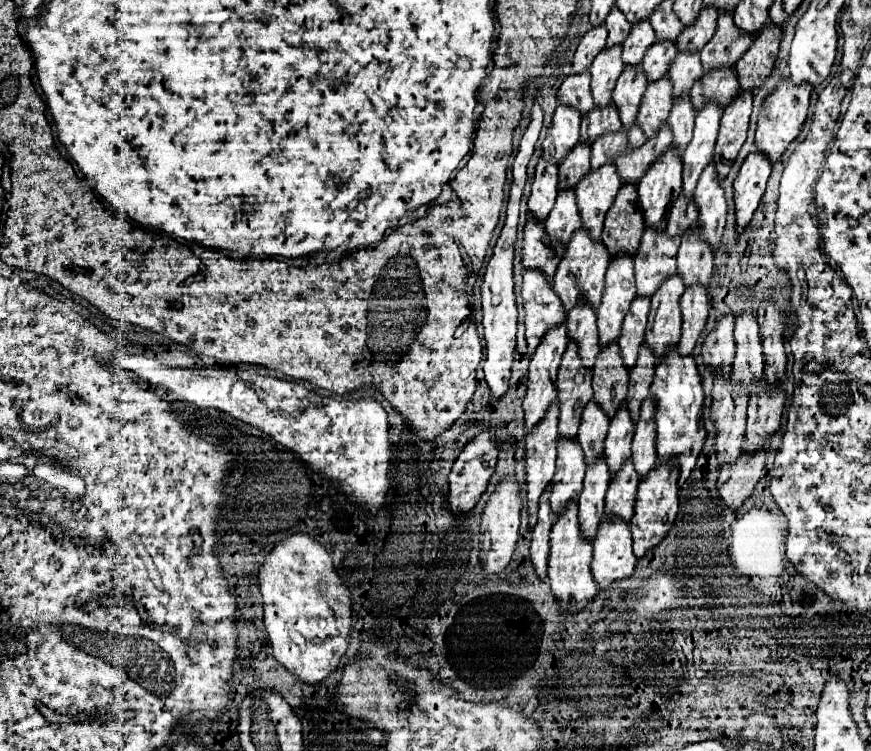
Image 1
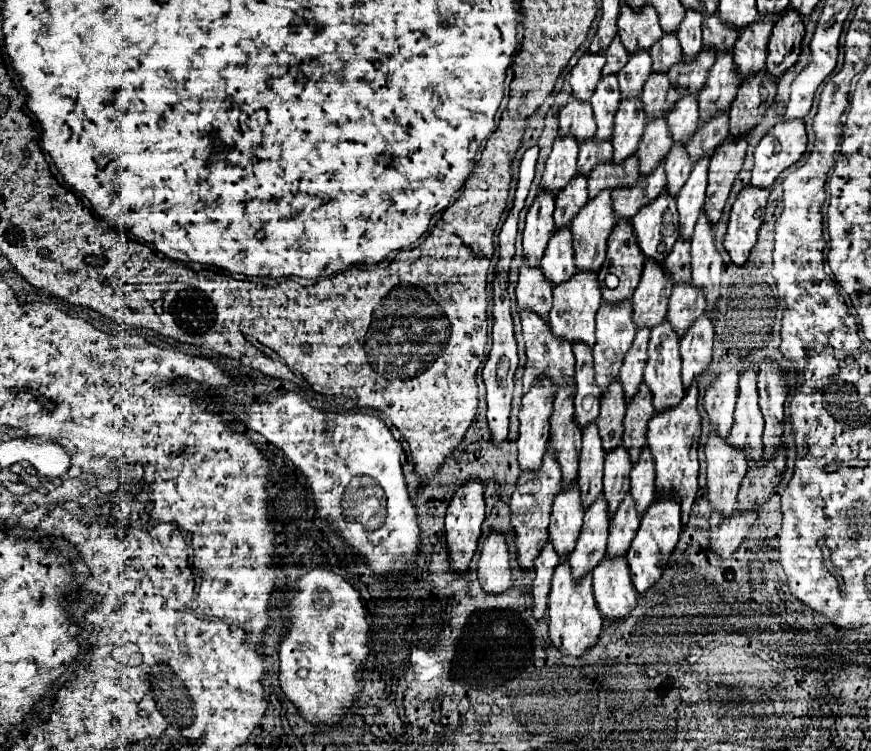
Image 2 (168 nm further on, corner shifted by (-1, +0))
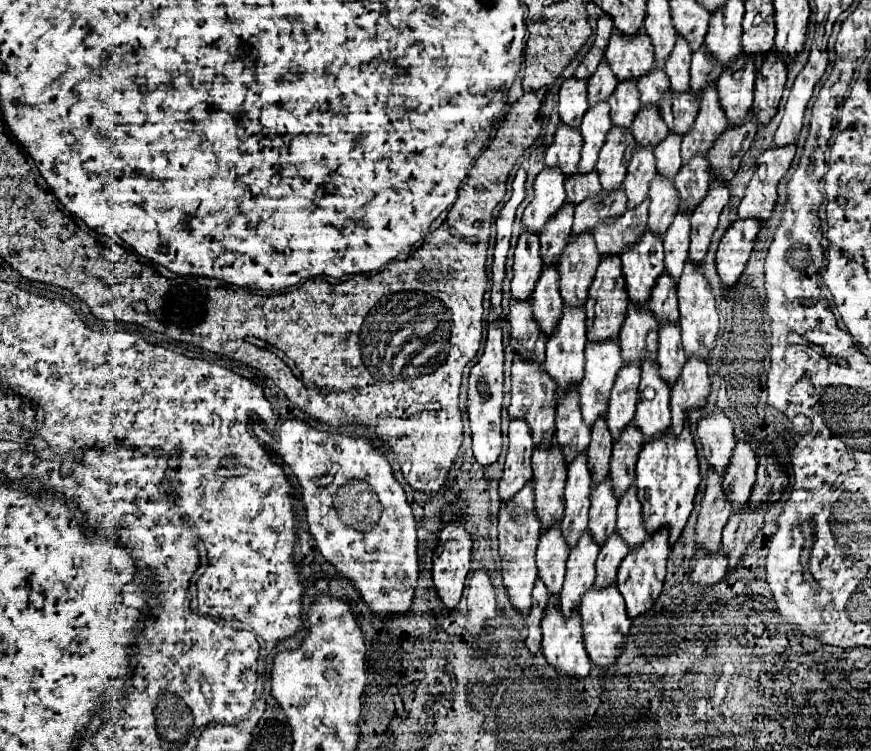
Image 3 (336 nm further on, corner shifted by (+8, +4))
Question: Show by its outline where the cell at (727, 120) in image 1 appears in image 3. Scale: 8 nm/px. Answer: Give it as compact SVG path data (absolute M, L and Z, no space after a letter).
M711 182L709 194L705 200L693 210L691 214L691 248L689 248L689 262L695 266L701 266L709 244L711 236L719 224L719 214L721 208L729 202L729 190L725 186L717 186L717 182Z

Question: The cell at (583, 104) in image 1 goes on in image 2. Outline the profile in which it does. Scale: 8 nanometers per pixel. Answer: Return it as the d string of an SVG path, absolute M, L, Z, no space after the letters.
M570 98L560 110L560 134L576 134L578 142L596 134L596 122L590 102Z

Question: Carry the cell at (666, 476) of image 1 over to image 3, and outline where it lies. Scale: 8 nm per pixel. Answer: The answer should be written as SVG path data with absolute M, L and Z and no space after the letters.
M659 530L659 534L649 536L639 548L631 550L631 554L627 554L627 558L621 562L619 574L617 574L617 588L619 588L621 596L625 598L627 614L629 614L631 620L635 620L637 616L649 612L653 608L655 600L659 598L659 594L663 590L665 574L667 574L667 570L665 570L667 556L669 556L667 530Z

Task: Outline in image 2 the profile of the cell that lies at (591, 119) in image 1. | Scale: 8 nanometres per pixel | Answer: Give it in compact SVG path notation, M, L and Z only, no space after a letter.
M588 138L582 140L580 144L580 154L578 154L578 170L582 174L590 174L590 170L598 164L598 162L608 162L612 158L614 150L612 150L612 140L596 140L596 138Z

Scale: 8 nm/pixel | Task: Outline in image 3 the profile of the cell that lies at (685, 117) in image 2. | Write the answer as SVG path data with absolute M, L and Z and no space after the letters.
M669 134L669 136L655 148L657 174L665 176L667 180L673 180L673 178L677 176L677 170L681 168L679 146L681 146L681 136Z

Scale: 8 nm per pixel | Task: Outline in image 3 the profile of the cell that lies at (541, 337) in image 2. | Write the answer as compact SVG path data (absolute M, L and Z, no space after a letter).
M515 356L515 362L511 366L511 402L509 402L509 418L511 420L525 420L531 430L531 438L535 446L553 446L553 434L555 434L555 386L553 380L545 374L543 364L537 362L525 362L523 358Z

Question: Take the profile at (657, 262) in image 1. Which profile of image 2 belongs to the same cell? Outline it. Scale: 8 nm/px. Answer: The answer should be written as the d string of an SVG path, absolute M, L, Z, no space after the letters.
M646 260L640 284L632 296L636 326L652 328L666 318L668 298L674 286L674 278L656 260Z

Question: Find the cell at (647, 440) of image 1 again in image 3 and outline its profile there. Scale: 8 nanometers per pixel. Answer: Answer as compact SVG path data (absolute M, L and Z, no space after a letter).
M631 488L627 494L619 500L617 508L617 534L627 542L627 546L633 550L639 544L643 544L649 536L643 526L643 516L641 516L641 502L637 500L637 490Z

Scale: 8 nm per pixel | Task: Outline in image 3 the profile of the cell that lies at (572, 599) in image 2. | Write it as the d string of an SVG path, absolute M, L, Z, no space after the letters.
M549 596L549 606L545 608L545 618L543 618L543 656L547 658L549 666L553 666L557 670L557 674L561 676L569 676L569 678L587 678L591 672L591 662L589 656L585 654L585 646L583 646L583 630L581 630L581 616L577 612L571 614L571 618L563 618L563 614L559 614L559 608L555 608L559 600Z

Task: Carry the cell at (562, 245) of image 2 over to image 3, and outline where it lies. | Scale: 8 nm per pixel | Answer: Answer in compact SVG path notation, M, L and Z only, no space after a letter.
M545 266L533 292L533 318L539 324L539 330L547 338L555 332L557 322L563 314L563 300L559 296L559 278L555 266Z

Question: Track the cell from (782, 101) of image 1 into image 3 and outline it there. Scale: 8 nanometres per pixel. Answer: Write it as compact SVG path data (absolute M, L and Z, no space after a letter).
M795 146L771 148L759 156L753 178L745 190L745 198L739 204L741 220L755 218L763 224L771 218L771 212L779 198L777 186L791 168L793 156L795 156Z

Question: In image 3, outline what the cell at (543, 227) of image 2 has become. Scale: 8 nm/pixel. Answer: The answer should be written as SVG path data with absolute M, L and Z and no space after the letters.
M523 232L515 246L511 296L515 300L531 300L541 270L543 262L539 256L539 238L533 238L533 234Z

